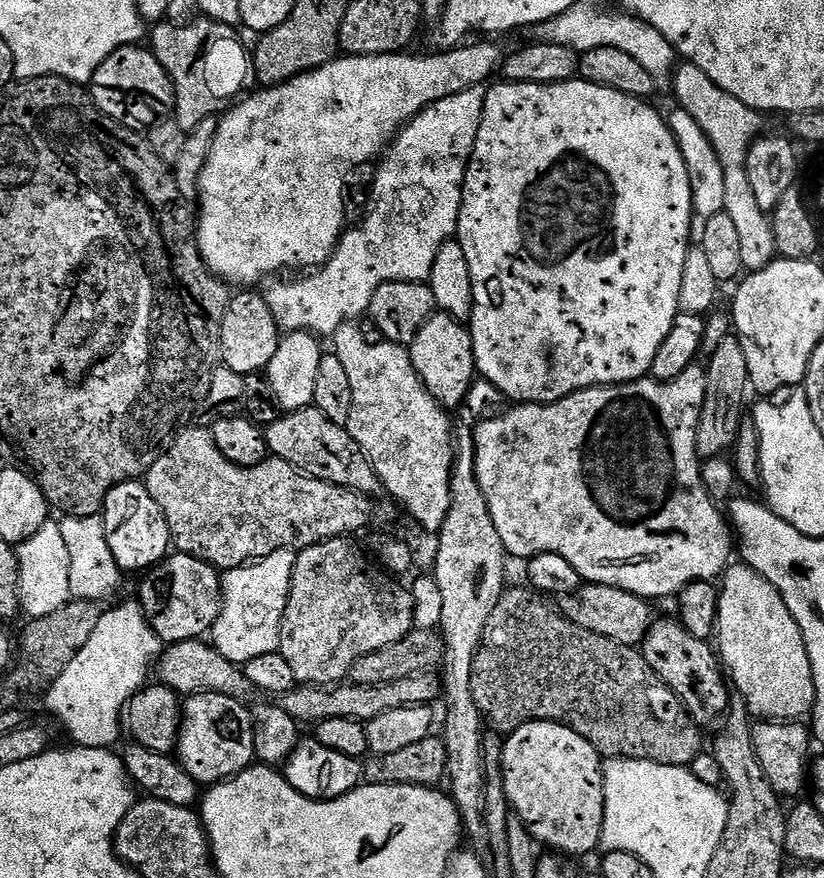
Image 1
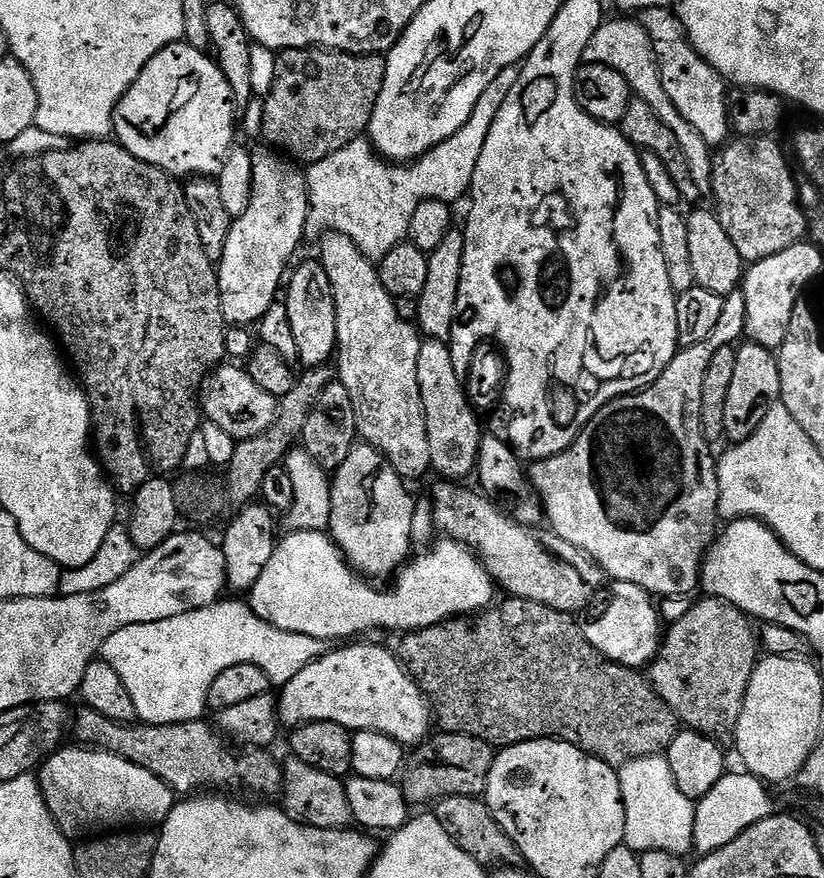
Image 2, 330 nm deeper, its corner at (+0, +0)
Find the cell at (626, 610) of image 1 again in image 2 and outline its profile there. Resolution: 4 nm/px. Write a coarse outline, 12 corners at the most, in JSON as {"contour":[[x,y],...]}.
{"contour":[[700,598],[646,669],[685,729],[738,726],[762,656],[748,613]]}

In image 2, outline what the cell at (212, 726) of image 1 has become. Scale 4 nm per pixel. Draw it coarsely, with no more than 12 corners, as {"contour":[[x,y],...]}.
{"contour":[[393,649],[328,651],[279,689],[281,725],[405,746],[434,728]]}

